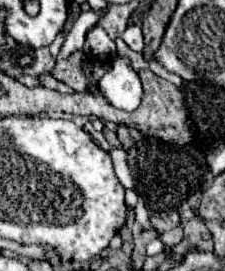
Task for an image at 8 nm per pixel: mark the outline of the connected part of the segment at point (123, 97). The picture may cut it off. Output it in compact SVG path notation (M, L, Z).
M120 55L112 59L110 71L100 79L100 89L114 107L124 111L136 109L142 99L138 73L128 65L128 59L122 59Z

